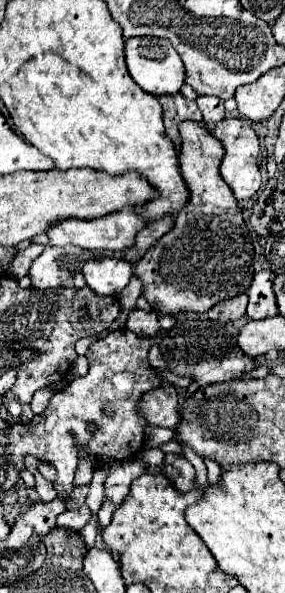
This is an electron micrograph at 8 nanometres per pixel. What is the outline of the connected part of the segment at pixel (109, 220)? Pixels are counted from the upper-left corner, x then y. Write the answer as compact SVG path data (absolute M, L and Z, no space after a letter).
M125 207L123 211L115 211L103 217L97 217L93 221L85 221L85 219L65 219L65 221L57 221L57 225L51 225L47 229L47 237L51 245L57 247L65 247L65 245L77 245L77 247L85 247L85 249L111 249L111 251L121 251L133 245L133 237L137 231L141 231L145 227L145 223L141 221L141 217L131 209Z

